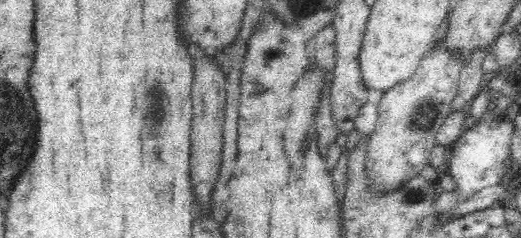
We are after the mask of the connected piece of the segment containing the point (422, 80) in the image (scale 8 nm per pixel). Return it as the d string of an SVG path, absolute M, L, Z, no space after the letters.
M444 38L431 47L421 58L415 73L395 87L388 89L378 103L377 121L373 133L369 135L368 148L365 158L365 174L369 190L377 196L400 189L407 181L420 175L420 172L429 164L431 149L435 147L435 138L438 129L450 113L450 105L458 90L460 71L463 61L456 51L449 51L444 44Z

